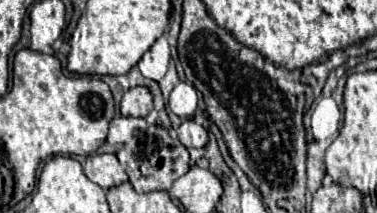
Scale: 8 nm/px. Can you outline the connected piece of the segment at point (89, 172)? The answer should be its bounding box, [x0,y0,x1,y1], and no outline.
[84,154,128,190]

